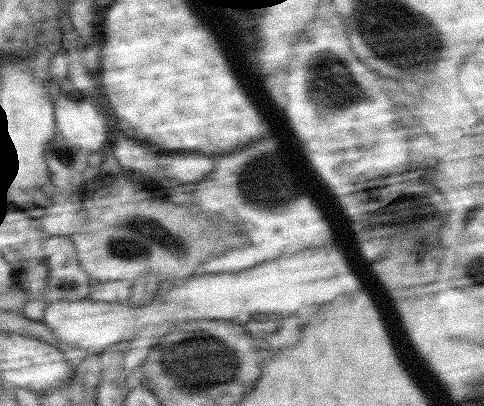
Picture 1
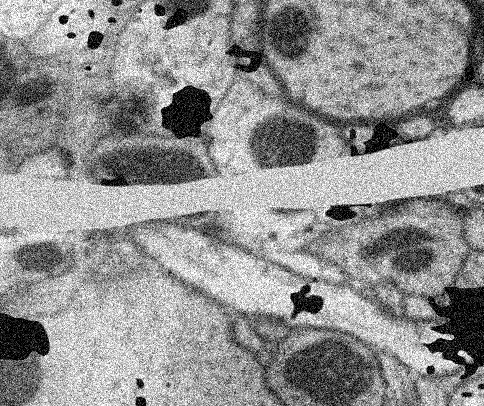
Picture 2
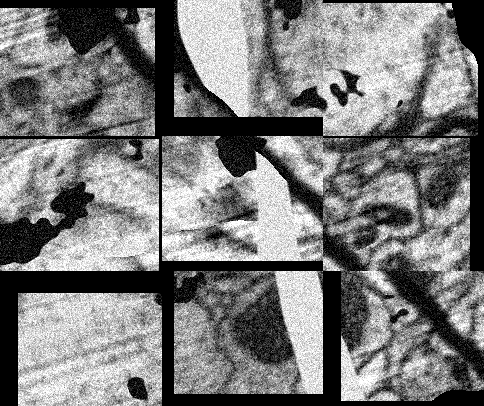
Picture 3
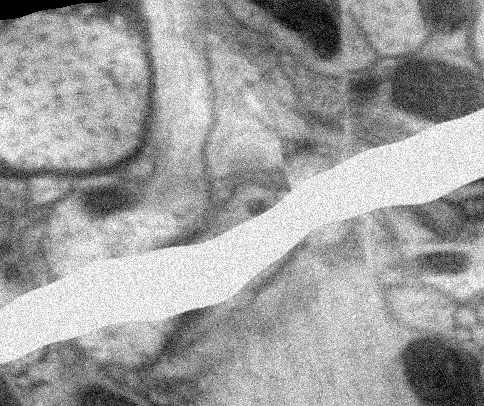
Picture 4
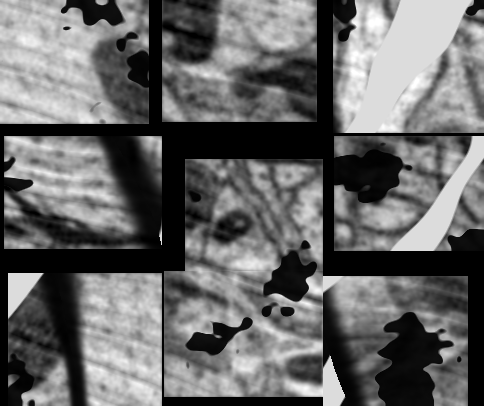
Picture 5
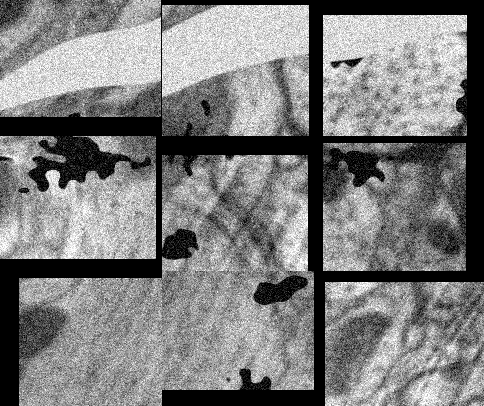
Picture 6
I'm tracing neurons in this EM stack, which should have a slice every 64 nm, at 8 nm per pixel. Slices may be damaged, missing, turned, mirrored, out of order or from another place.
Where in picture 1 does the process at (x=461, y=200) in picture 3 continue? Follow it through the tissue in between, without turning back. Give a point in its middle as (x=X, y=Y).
(x=66, y=216)

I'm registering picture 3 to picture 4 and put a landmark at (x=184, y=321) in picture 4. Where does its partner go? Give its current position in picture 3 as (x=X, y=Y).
(x=239, y=202)

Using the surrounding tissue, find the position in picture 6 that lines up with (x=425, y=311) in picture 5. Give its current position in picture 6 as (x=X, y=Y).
(x=201, y=167)

